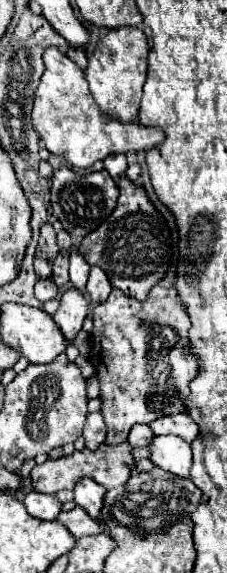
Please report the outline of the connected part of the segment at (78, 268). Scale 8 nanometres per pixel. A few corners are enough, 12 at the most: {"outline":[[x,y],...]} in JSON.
{"outline":[[78,245],[70,249],[70,285],[84,291],[90,265]]}

